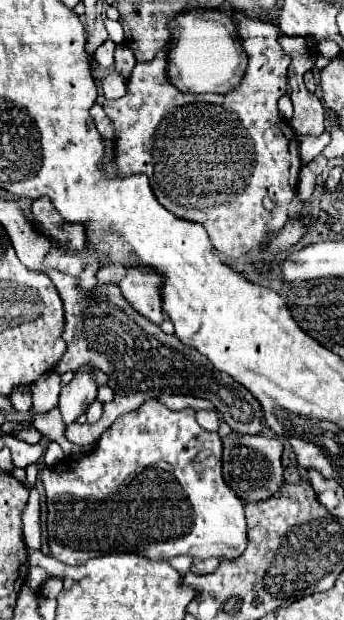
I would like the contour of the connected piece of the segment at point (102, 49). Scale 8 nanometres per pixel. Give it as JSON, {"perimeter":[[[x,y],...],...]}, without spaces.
{"perimeter":[[[105,40],[95,52],[95,62],[99,66],[103,66],[103,68],[113,66],[113,52],[115,52],[115,42],[113,40]]]}

